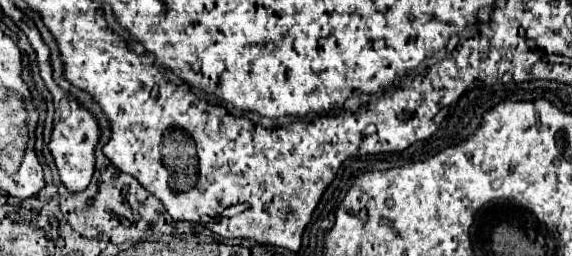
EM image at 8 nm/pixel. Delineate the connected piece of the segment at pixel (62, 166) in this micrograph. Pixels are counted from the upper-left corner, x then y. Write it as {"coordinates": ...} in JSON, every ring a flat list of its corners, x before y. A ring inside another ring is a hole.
{"coordinates":[[27,24,27,38,31,42,31,46,35,48,37,52,37,62,39,62,39,68,41,68,41,78,45,80,47,88,51,90,53,94,53,100,55,100,55,130,53,130,53,136,51,136,51,142,49,142,49,148,51,148,51,154,55,158,55,164,57,164,57,170,59,170,59,176,63,180,63,184,71,190,71,192,81,192,89,186,91,182,91,176,93,176,93,170,95,170,95,146,101,138,101,128,99,128,99,122,97,118,85,110,71,94,63,92,55,82,53,82,53,68,51,68,51,50,49,46,43,42,41,34,37,28,33,28,33,24]]}

